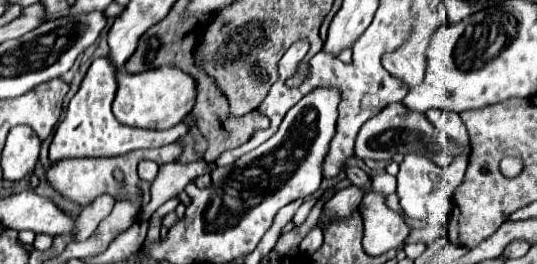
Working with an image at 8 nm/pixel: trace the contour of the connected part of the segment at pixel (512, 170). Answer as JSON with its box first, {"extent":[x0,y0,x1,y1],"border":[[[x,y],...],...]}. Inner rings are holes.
{"extent":[501,159,521,177],"border":[[[511,159],[511,161],[503,161],[501,163],[501,173],[505,177],[515,177],[521,171],[521,161],[519,159]]]}

